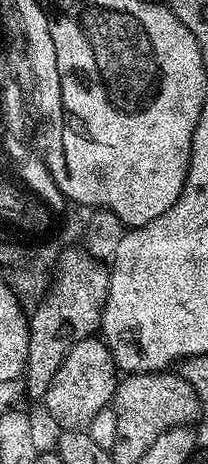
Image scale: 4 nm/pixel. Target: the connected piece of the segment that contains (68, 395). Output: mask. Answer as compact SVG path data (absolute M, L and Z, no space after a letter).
M89 338L75 344L70 354L66 354L66 362L58 366L58 374L54 374L54 382L50 382L50 390L44 395L42 404L61 424L61 429L80 430L113 403L117 383L118 369L107 344Z

